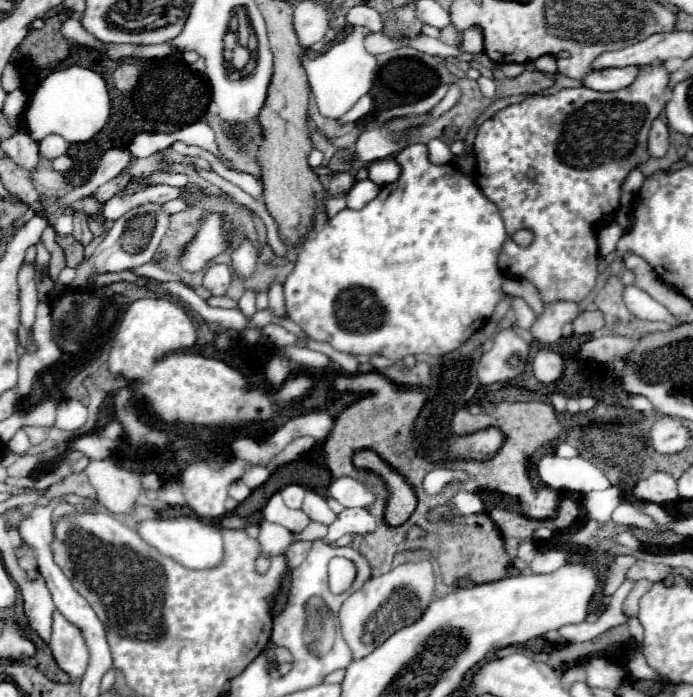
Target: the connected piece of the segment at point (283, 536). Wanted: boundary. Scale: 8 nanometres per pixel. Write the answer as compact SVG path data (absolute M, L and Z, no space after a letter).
M261 521L257 541L261 543L261 555L257 557L257 571L267 571L269 559L285 553L295 543L293 533L289 529L269 521Z

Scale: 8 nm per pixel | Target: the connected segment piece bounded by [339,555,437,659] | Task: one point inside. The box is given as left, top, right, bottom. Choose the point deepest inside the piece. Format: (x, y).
(385, 603)

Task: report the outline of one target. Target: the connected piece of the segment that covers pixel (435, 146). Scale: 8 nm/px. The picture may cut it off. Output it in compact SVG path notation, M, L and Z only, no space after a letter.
M431 139L427 143L427 147L429 147L431 161L437 163L437 165L445 165L445 163L449 163L453 159L453 153L451 153L449 145L445 141L441 141L441 139Z

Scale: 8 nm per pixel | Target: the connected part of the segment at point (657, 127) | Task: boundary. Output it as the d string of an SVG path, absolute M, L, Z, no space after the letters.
M661 119L653 121L653 127L649 129L649 145L647 151L651 157L663 157L669 147L669 129L667 123Z

